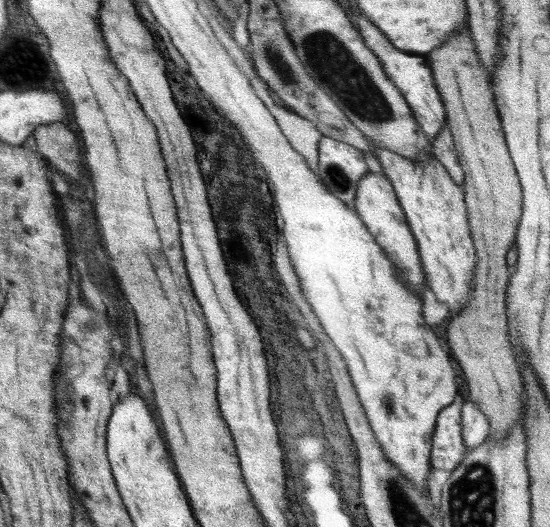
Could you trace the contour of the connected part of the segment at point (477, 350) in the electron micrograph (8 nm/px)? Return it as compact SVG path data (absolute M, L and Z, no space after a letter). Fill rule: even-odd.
M466 25L452 33L449 39L432 52L426 54L432 69L436 88L444 103L447 125L451 130L454 146L464 172L462 184L465 192L468 224L471 230L473 245L477 254L477 265L473 270L473 286L471 298L465 308L452 316L447 327L448 352L456 358L456 362L468 380L469 400L486 415L488 419L489 440L499 442L508 435L508 431L519 422L523 410L523 382L518 367L514 362L513 346L509 339L506 314L506 289L511 275L511 268L506 264L506 253L514 244L519 220L522 216L523 189L519 183L513 160L505 141L501 118L495 103L495 94L490 85L490 76L481 66L474 43L471 39L470 26Z

